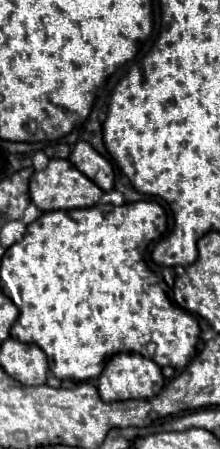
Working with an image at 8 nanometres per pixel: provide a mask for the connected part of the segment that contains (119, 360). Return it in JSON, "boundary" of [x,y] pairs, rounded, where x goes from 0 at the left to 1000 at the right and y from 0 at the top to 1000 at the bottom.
{"boundary":[[[527,788],[491,802],[445,846],[445,869],[473,895],[691,886],[745,860],[727,815],[645,788]]]}

